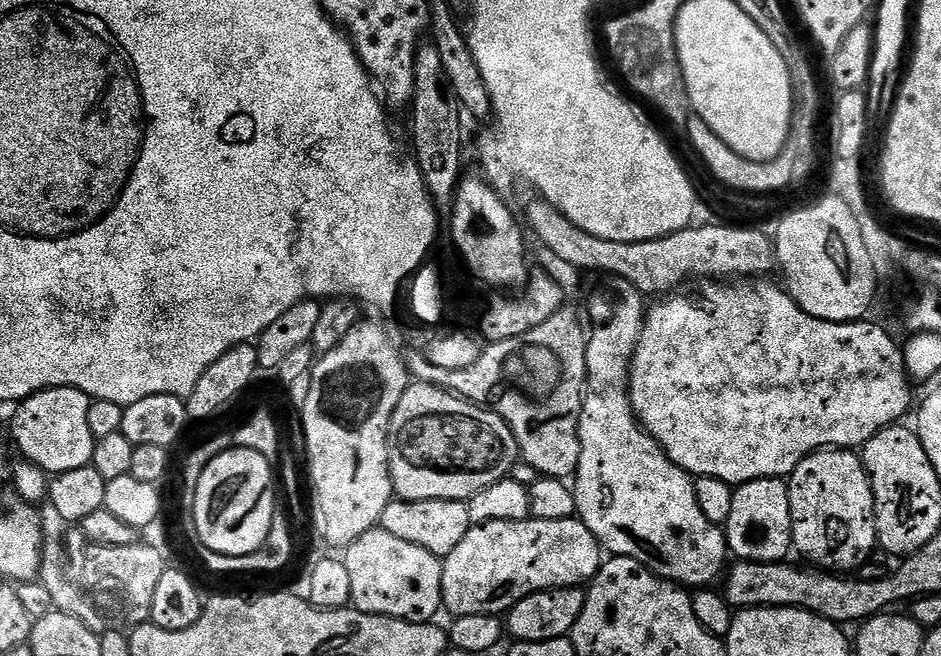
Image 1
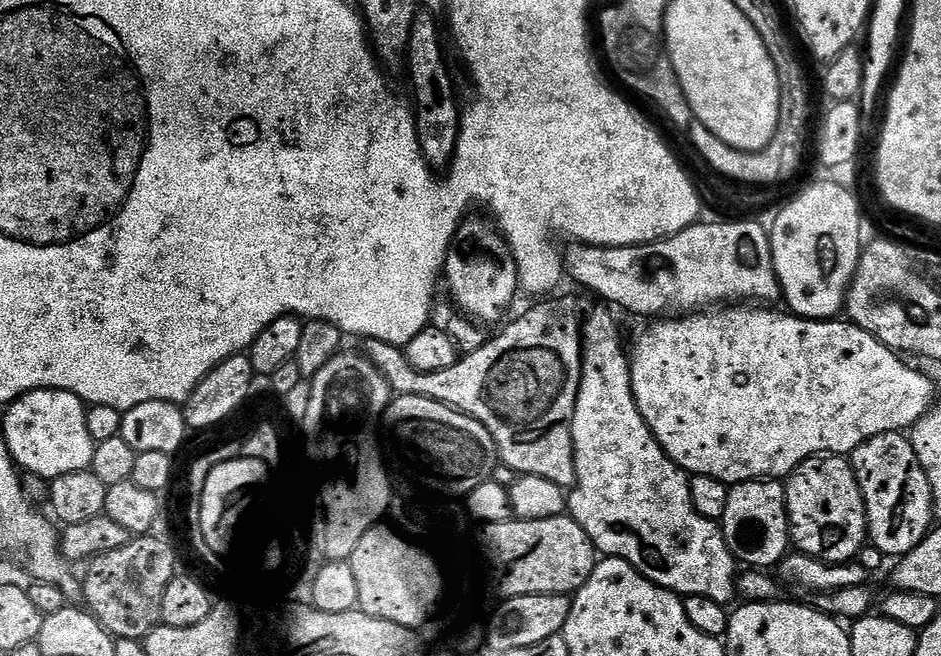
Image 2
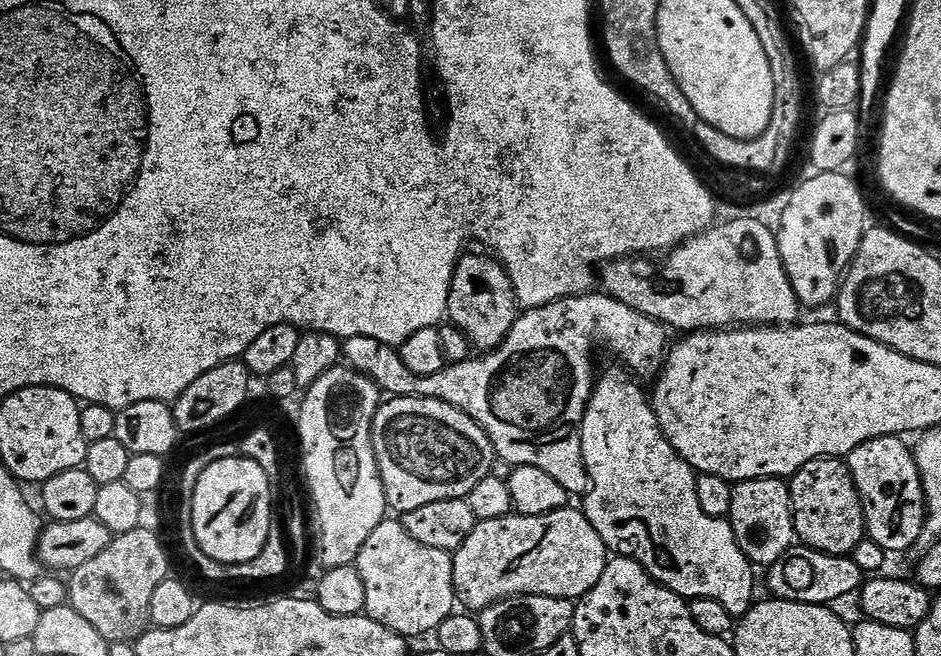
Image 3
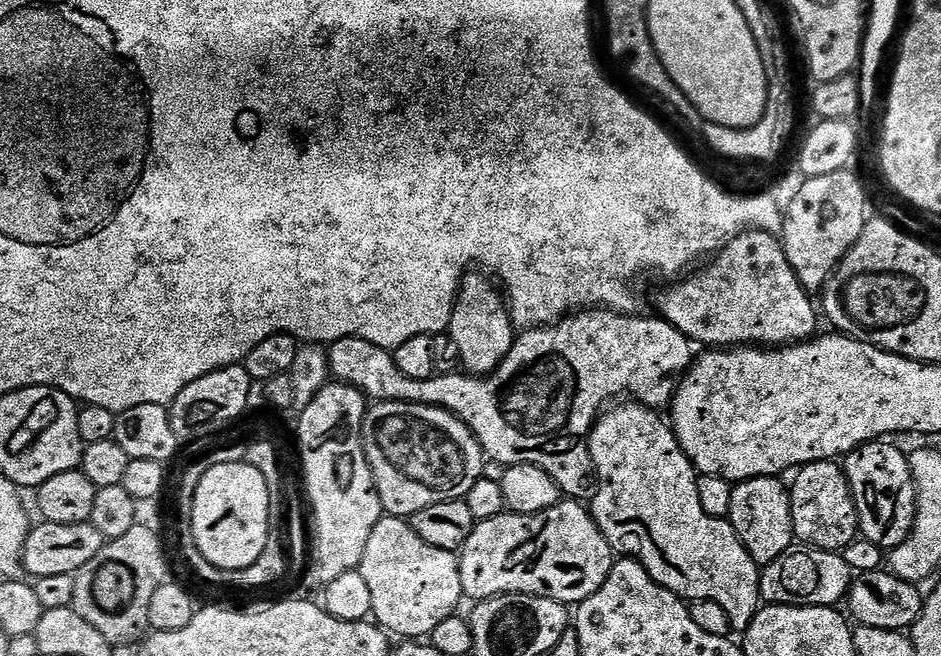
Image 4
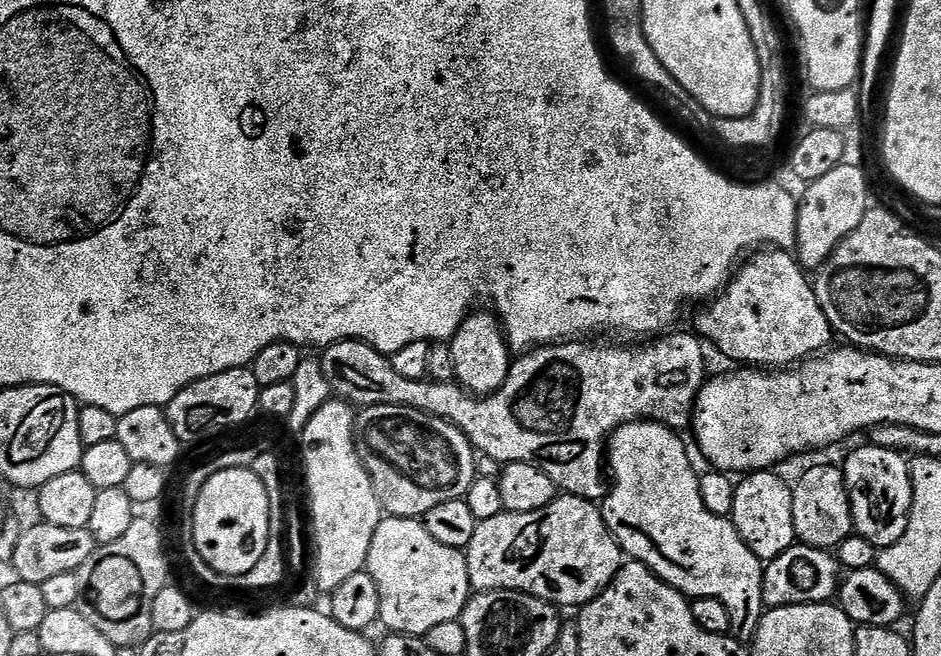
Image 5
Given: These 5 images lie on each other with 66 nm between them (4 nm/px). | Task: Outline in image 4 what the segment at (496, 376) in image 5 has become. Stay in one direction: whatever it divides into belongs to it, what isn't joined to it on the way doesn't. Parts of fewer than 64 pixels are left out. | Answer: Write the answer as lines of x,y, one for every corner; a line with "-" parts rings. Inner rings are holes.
472,270
464,277
460,284
460,293
456,295
446,335
454,342
454,346
458,346
460,368
474,376
490,375
500,365
502,358
510,354
518,332
513,325
505,293
491,275

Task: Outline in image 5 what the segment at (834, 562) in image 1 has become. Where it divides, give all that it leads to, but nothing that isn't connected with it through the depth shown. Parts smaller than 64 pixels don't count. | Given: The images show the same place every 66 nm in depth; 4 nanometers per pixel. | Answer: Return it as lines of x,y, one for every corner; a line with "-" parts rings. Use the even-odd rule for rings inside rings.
816,464
792,488
794,530
801,545
834,550
847,536
853,535
852,503
844,481
844,469
832,464

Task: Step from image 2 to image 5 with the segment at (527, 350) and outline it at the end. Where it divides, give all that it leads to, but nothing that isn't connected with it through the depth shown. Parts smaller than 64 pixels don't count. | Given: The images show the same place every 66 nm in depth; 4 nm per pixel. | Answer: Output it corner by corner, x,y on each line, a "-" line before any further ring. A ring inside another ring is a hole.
669,331
667,334
661,335
655,342
644,342
641,343
644,344
641,348
628,348
625,352
616,344
584,344
588,342
545,344
539,348
534,348
517,355
513,359
510,366
510,374
506,374
506,382
502,382
502,386
494,396
473,396
471,392
466,391
465,388
461,388
455,382
447,384
446,382
438,382
437,380
429,380
427,378
423,380
402,378
402,374
398,374
398,370
394,370
391,359
385,353
374,350
374,346
370,346
361,340
339,340
338,342
327,345
323,349
319,361
322,374
326,376
331,391
339,399
347,400
353,406
363,406
366,408
372,408
375,404
389,404
390,406
406,406
414,410
422,410
426,414
437,416
454,426
458,426
458,430
462,430
462,434
466,434
466,438
480,456
489,456
492,459
496,459
501,466
513,464
514,462
533,464
542,469
546,474
550,474
550,478
556,483
556,487
561,493
569,496
577,496
583,500
600,502
603,501
606,495
606,445
608,437
612,435
612,431
615,428
623,424
628,424
632,420
656,420
659,424
664,424
667,428
673,430
687,429
692,423
692,409
706,379
706,373
704,373
705,345
702,343
701,337
693,334
691,331
689,331
690,333
676,331

